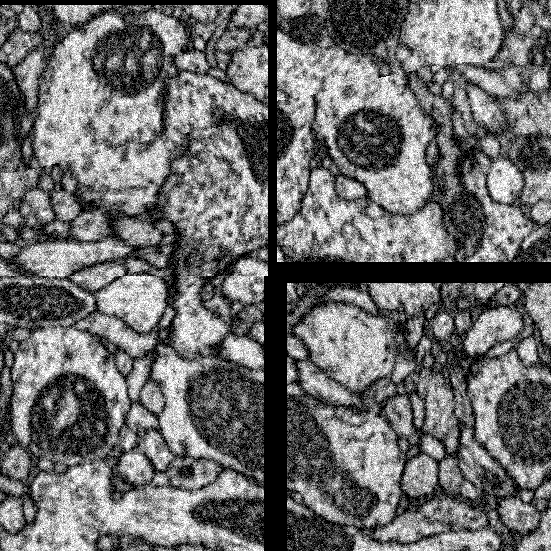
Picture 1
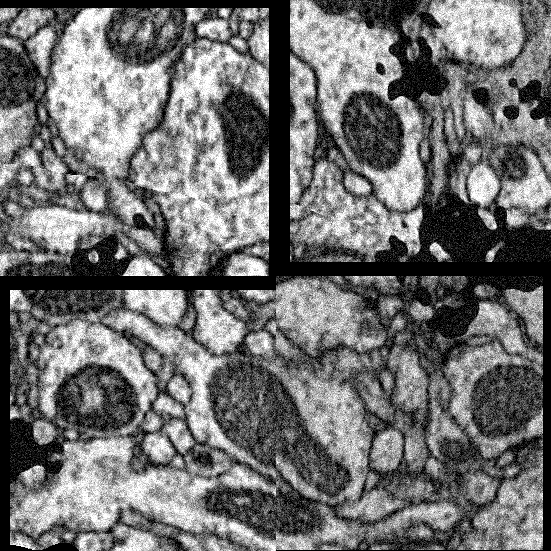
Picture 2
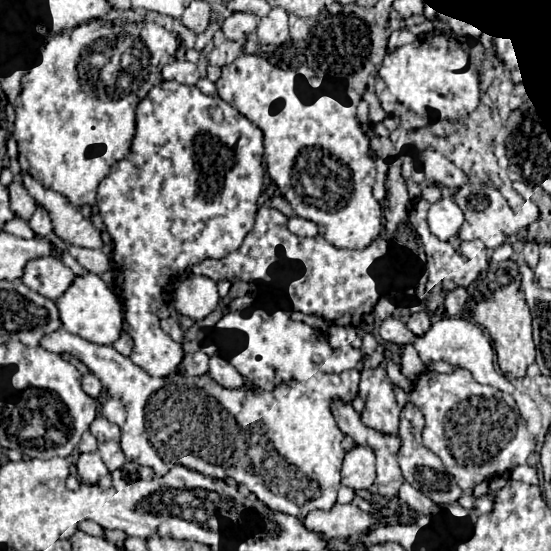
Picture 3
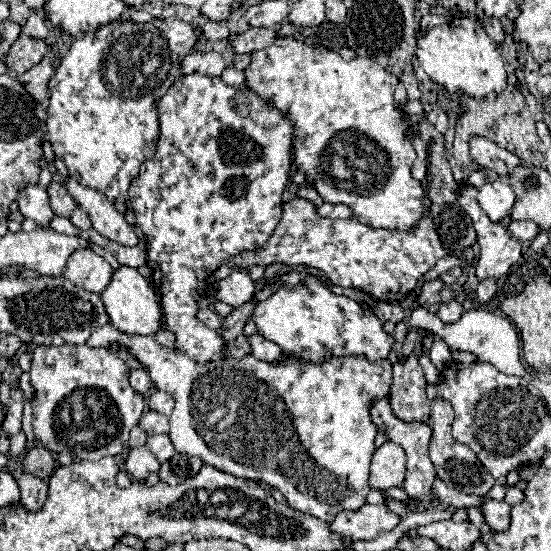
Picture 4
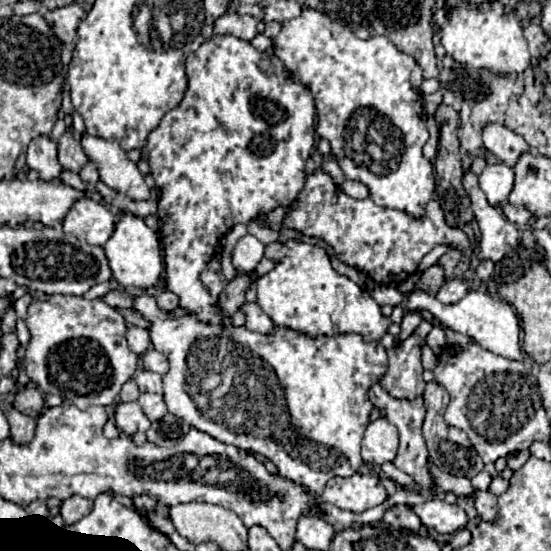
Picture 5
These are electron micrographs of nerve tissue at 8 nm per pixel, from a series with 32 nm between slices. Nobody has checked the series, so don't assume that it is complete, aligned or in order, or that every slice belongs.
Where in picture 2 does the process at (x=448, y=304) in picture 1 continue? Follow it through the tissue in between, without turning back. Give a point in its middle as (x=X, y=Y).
(x=429, y=282)

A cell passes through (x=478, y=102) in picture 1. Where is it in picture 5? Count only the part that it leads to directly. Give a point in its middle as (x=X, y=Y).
(x=498, y=140)

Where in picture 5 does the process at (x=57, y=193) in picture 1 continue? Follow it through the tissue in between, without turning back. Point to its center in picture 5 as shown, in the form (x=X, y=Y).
(x=71, y=157)

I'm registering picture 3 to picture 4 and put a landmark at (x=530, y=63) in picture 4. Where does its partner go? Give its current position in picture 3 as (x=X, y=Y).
(x=503, y=83)

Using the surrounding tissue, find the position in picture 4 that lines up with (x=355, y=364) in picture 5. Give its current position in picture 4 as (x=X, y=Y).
(x=362, y=383)

